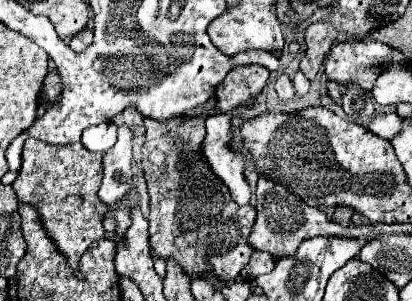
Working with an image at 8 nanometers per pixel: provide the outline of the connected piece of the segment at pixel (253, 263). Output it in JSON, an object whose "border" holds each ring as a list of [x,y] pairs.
{"border":[[[254,251],[254,255],[248,261],[248,265],[242,269],[240,277],[244,281],[252,281],[252,279],[256,279],[262,273],[270,273],[274,269],[274,265],[276,265],[276,261],[274,261],[274,257],[270,257],[270,253]]]}

